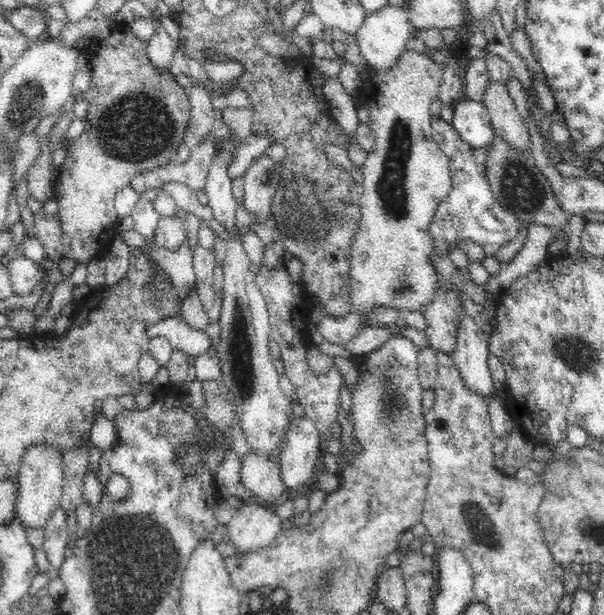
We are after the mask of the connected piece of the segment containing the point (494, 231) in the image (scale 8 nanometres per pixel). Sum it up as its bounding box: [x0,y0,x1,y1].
[430,118,522,256]

